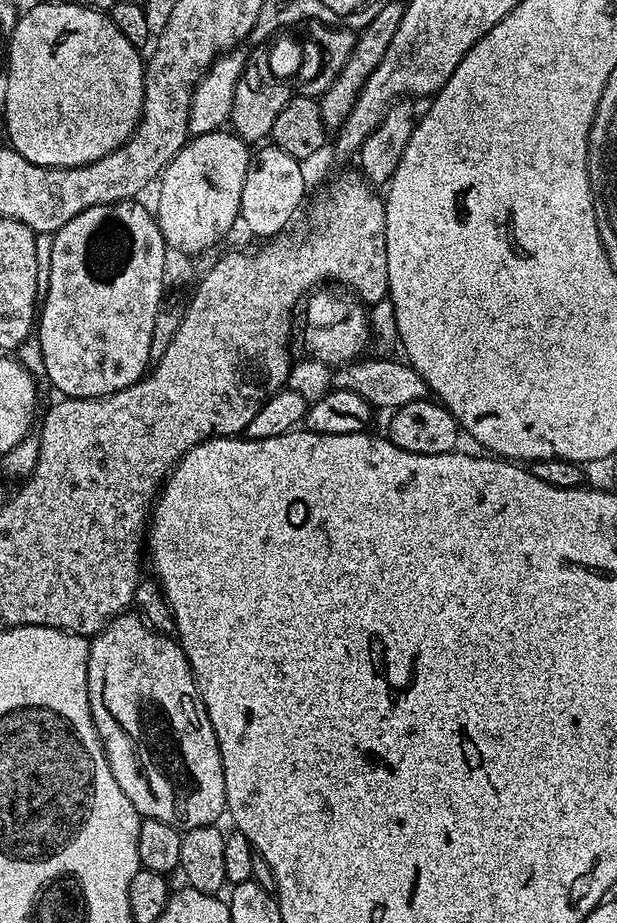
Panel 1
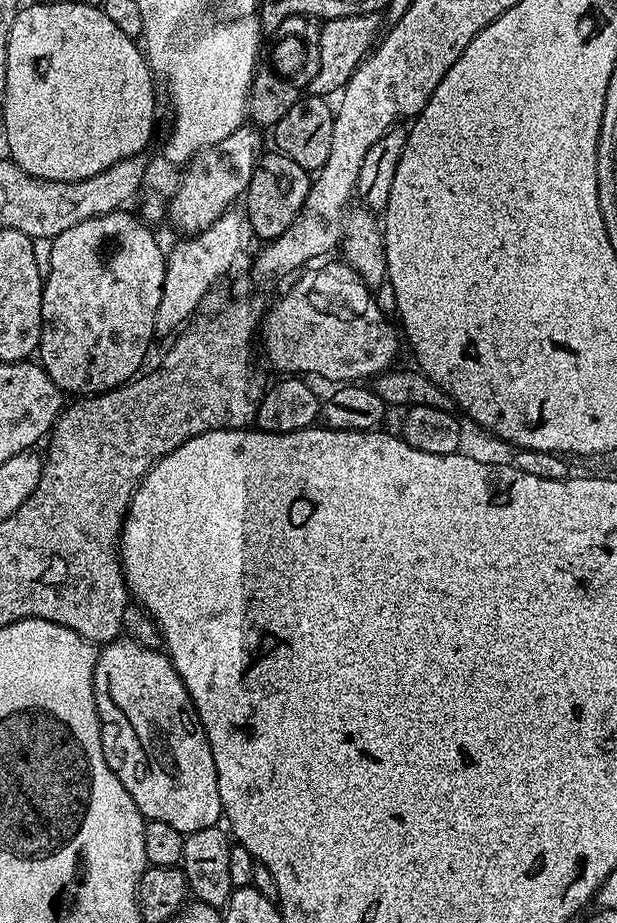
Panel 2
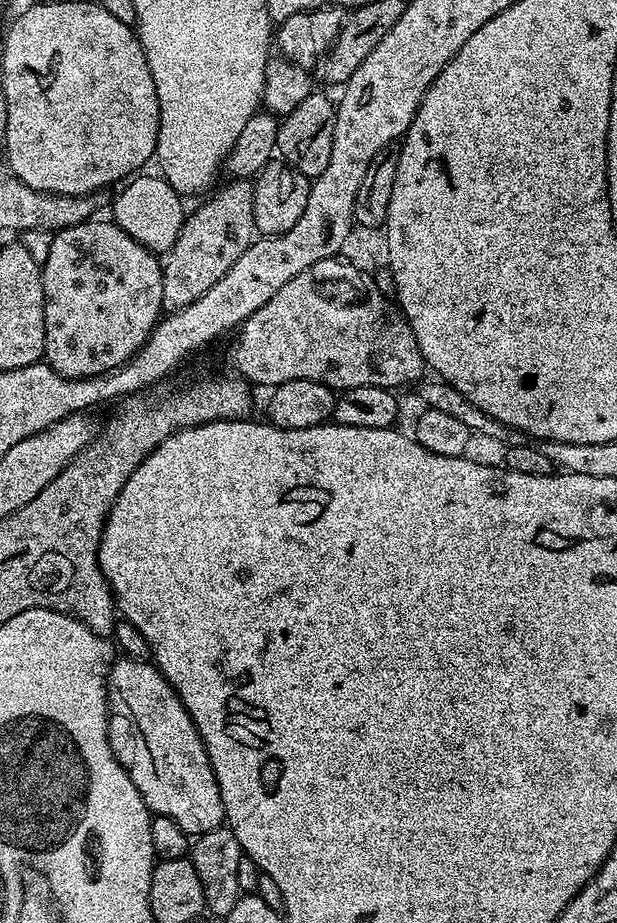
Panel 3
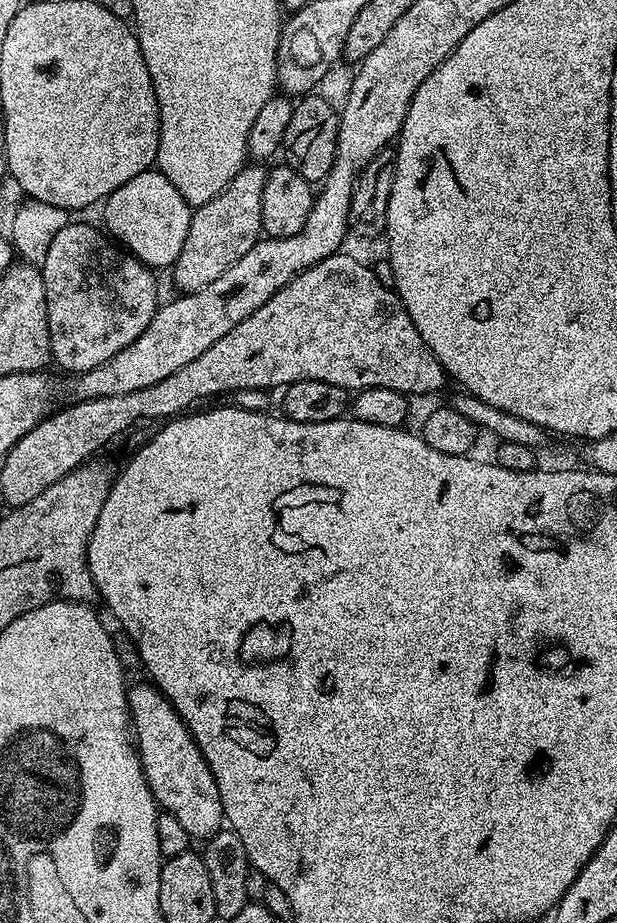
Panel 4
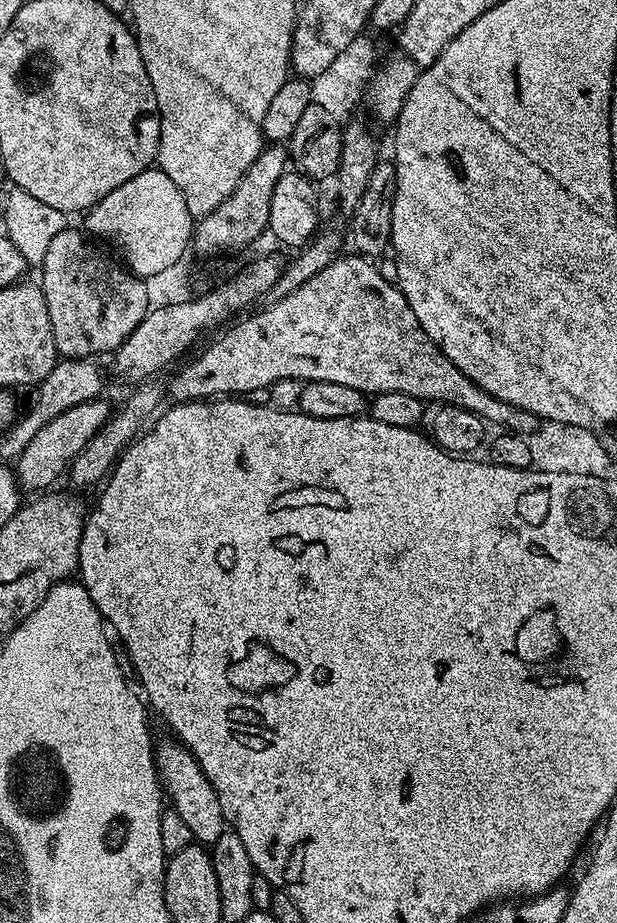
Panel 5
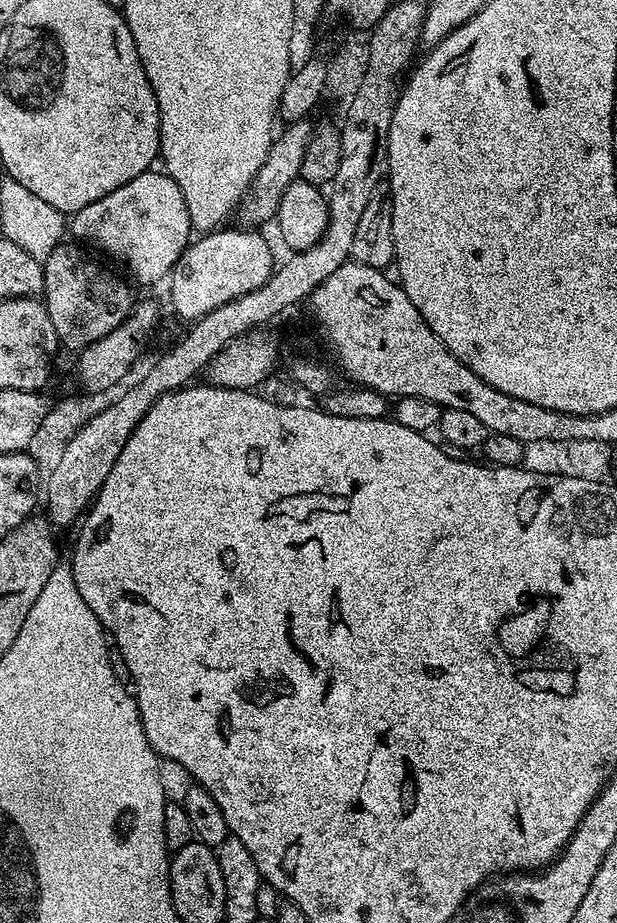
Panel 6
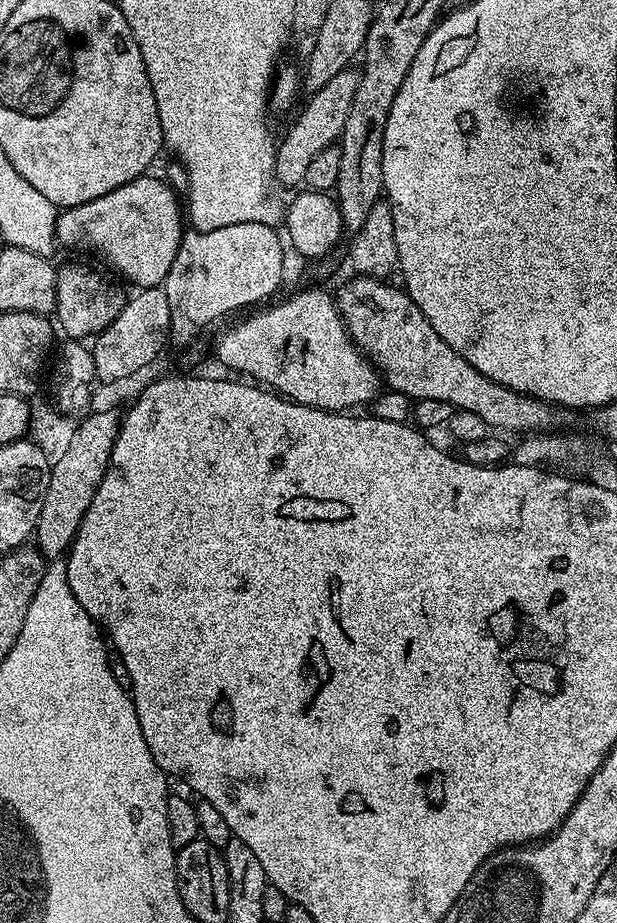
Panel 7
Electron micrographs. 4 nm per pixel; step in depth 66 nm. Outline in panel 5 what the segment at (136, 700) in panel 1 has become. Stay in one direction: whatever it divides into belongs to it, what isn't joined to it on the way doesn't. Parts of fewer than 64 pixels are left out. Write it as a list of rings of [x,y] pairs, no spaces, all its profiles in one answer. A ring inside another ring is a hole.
[[[168,738],[165,744],[157,743],[154,751],[156,753],[156,770],[162,781],[163,791],[170,799],[171,807],[175,808],[178,814],[182,814],[182,819],[186,821],[186,826],[190,826],[190,834],[193,841],[204,846],[211,846],[222,838],[226,830],[222,806],[218,806],[218,794],[214,786],[202,774],[202,766],[190,754],[190,750],[175,739]]]

